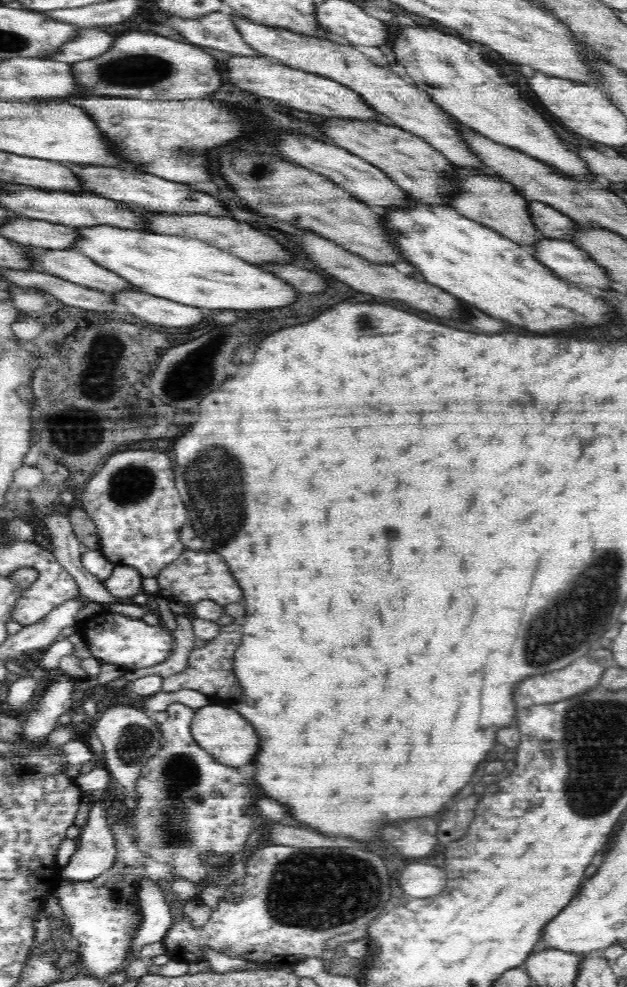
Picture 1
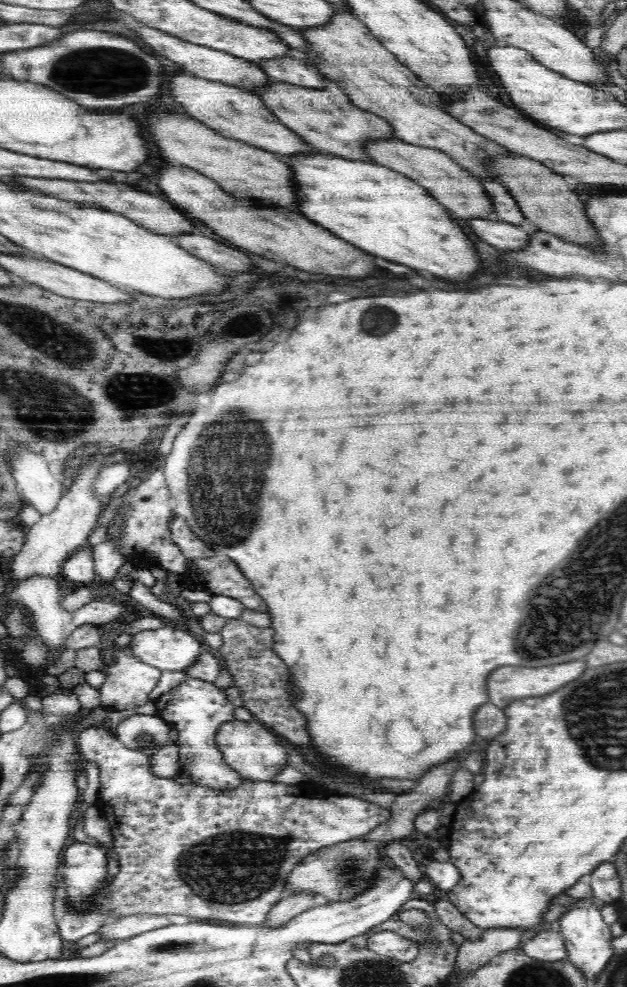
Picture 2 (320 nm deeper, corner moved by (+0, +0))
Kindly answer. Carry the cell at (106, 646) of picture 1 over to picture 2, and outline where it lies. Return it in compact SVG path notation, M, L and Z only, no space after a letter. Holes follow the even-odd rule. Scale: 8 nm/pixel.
M168 623L163 628L135 634L130 649L136 659L161 671L182 671L200 658L203 643L203 640L184 627Z

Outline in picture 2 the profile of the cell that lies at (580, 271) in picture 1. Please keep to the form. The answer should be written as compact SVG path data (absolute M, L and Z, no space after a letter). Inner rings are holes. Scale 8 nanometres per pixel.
M468 219L462 222L465 224L467 221L470 230L472 230L472 234L476 236L476 238L480 238L480 240L484 240L484 242L488 242L490 246L496 246L496 248L500 248L500 250L522 250L524 246L526 246L526 242L528 242L528 232L524 232L522 228L518 228L518 226L512 226L512 224L502 224L502 222L490 221L489 219Z

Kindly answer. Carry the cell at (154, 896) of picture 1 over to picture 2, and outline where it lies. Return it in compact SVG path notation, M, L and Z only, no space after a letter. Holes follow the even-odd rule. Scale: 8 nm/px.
M134 714L123 720L114 734L124 746L154 756L168 744L172 726L157 714Z

